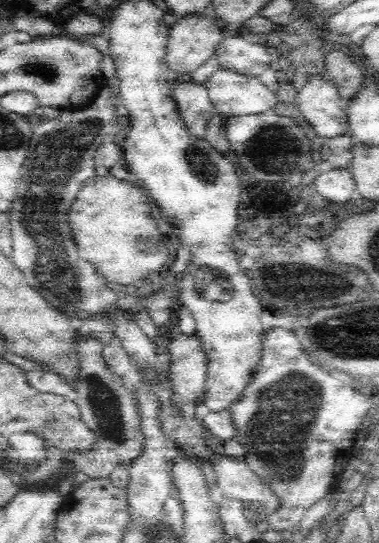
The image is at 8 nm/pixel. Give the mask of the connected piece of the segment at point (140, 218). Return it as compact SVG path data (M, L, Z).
M94 176L82 184L78 191L78 199L72 203L72 209L68 214L68 225L74 243L78 247L78 255L91 263L95 270L103 275L106 283L113 287L124 285L142 285L144 277L148 277L152 271L160 271L160 268L168 259L168 250L164 241L160 239L156 221L150 217L150 207L146 201L142 201L142 189L128 181L118 181L114 176Z

